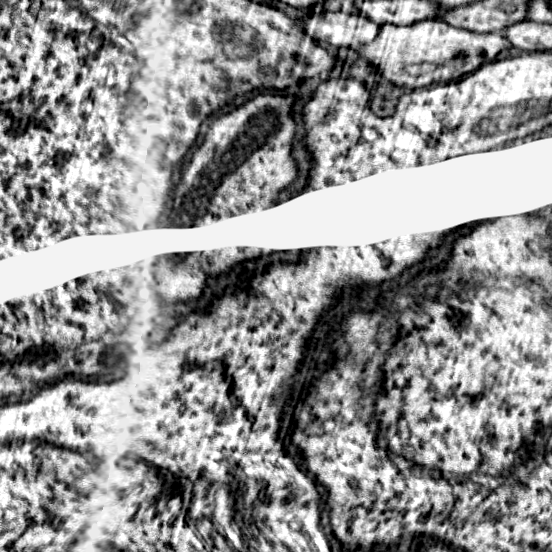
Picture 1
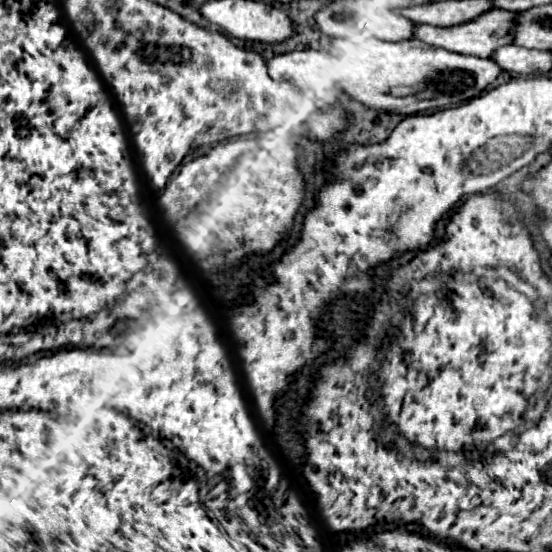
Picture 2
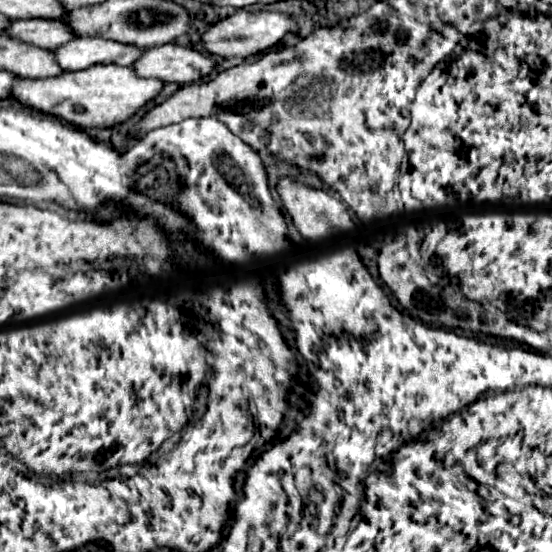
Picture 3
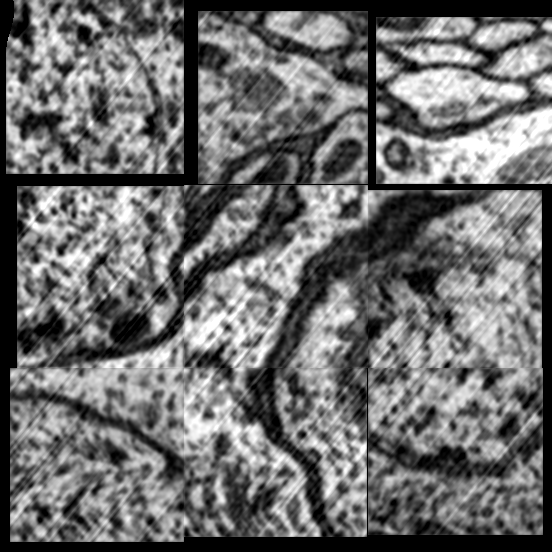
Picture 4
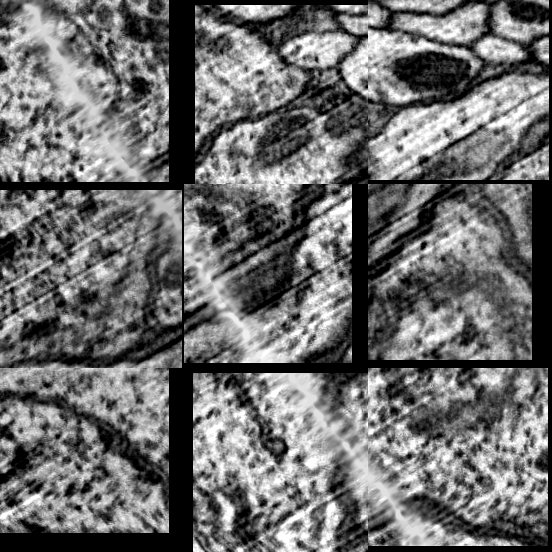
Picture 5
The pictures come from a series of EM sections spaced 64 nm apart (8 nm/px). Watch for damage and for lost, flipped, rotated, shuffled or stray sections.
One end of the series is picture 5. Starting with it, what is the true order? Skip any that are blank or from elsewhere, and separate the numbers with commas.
5, 2, 1, 4, 3

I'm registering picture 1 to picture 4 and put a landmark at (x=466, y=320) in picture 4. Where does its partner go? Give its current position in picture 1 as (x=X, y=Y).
(x=484, y=332)

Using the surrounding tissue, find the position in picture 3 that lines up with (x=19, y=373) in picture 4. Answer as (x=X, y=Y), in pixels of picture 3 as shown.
(x=538, y=363)

